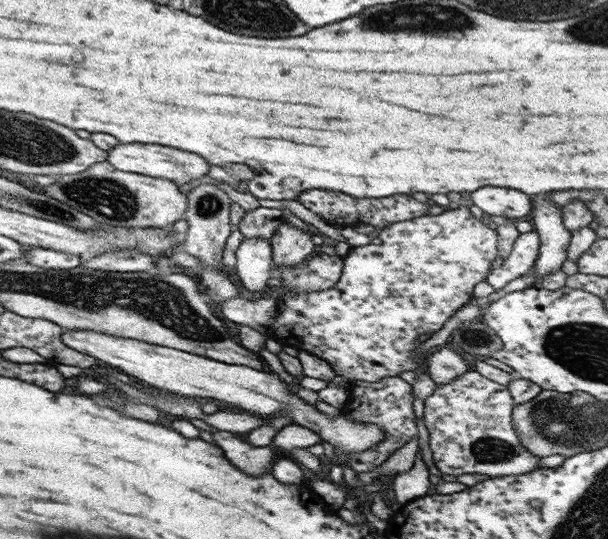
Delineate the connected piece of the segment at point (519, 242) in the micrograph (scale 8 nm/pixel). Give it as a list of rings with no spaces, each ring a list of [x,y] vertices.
[[[533,230],[520,233],[514,240],[508,256],[499,268],[491,270],[485,279],[494,291],[504,287],[508,282],[529,273],[538,256],[539,238]]]

